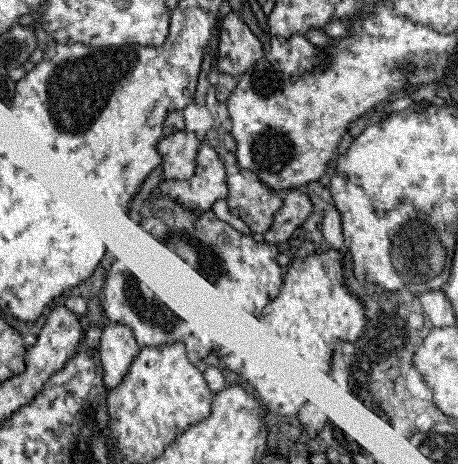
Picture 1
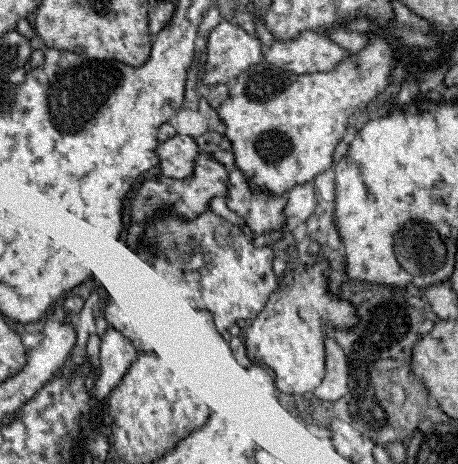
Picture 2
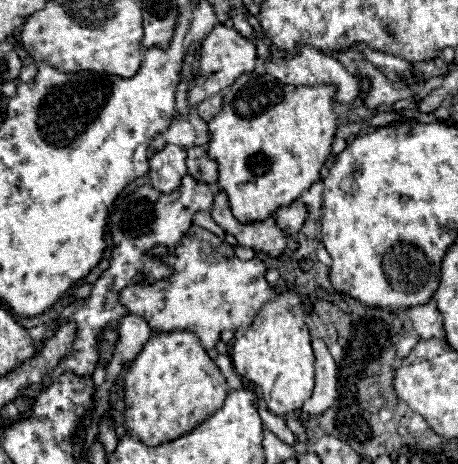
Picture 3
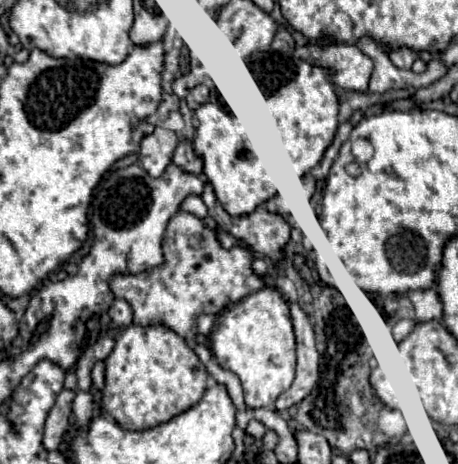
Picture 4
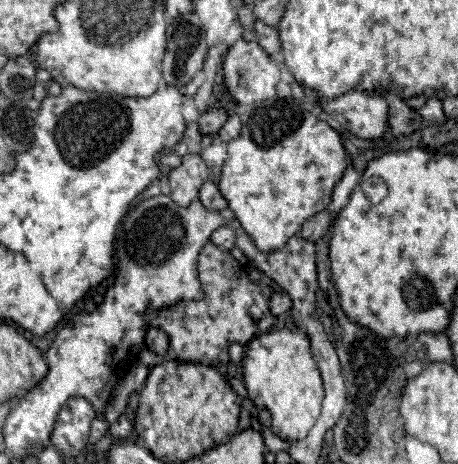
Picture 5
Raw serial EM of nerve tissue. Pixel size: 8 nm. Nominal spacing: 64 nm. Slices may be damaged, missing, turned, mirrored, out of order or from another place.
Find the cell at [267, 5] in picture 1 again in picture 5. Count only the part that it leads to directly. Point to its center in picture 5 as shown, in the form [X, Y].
[271, 10]

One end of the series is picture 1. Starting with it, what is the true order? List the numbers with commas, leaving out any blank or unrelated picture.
1, 2, 3, 4, 5

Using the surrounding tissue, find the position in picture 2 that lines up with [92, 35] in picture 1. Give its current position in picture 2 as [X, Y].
[83, 44]

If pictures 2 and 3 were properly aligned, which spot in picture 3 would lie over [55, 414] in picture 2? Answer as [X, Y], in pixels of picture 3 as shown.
[66, 401]

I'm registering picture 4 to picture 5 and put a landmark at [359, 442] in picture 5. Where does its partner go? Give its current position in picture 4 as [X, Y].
[325, 413]

